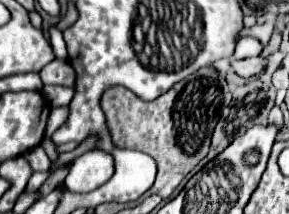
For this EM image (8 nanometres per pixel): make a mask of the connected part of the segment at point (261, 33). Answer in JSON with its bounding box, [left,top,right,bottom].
[238,25,272,43]

